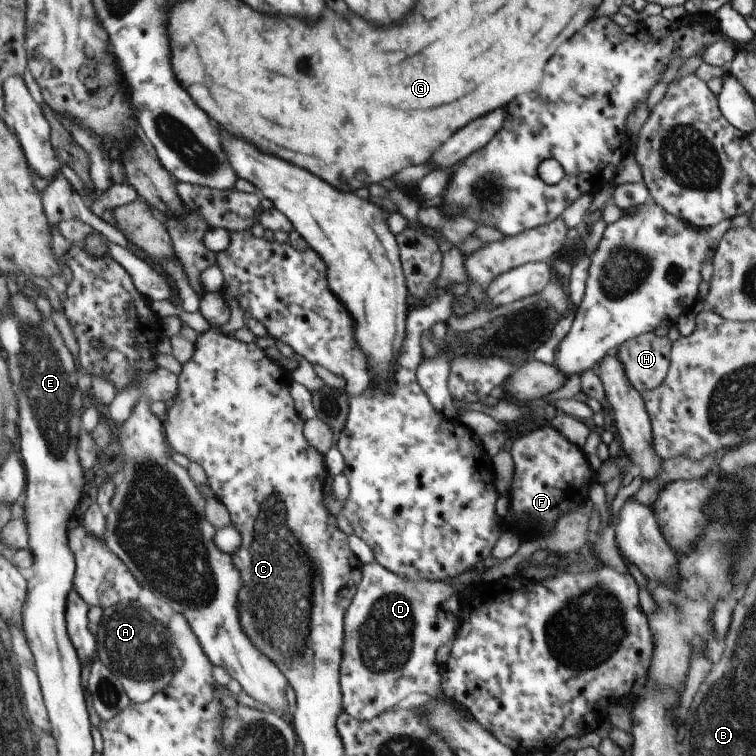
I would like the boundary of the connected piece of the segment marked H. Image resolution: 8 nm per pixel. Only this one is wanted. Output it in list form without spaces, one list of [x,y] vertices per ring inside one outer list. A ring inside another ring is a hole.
[[[653,332],[630,338],[615,350],[626,377],[640,395],[663,382],[669,364],[670,346],[667,337],[655,336]]]

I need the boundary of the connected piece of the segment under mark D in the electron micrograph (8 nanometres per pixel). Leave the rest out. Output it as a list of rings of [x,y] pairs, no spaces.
[[[363,563],[362,582],[346,609],[347,654],[341,671],[342,710],[361,722],[370,721],[409,694],[439,698],[435,650],[457,632],[457,616],[441,612],[441,602],[464,587],[483,584],[473,570],[441,581],[399,578],[381,563]]]

